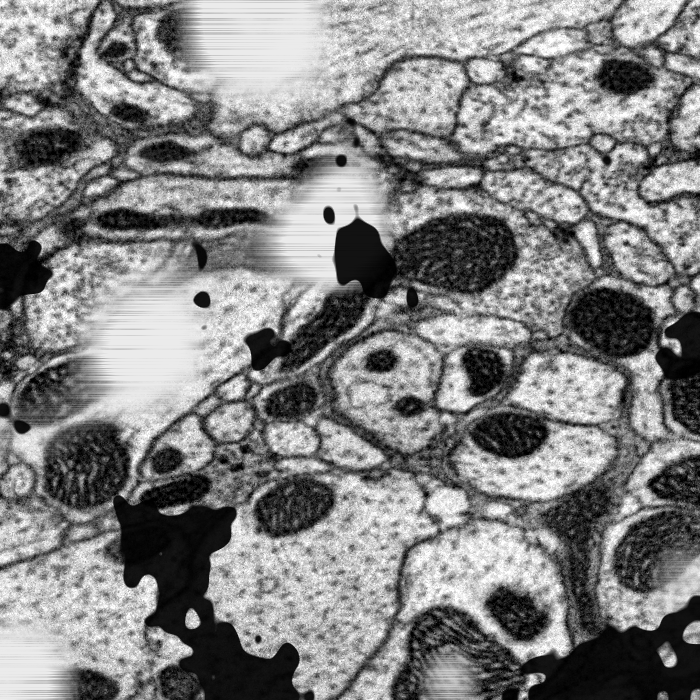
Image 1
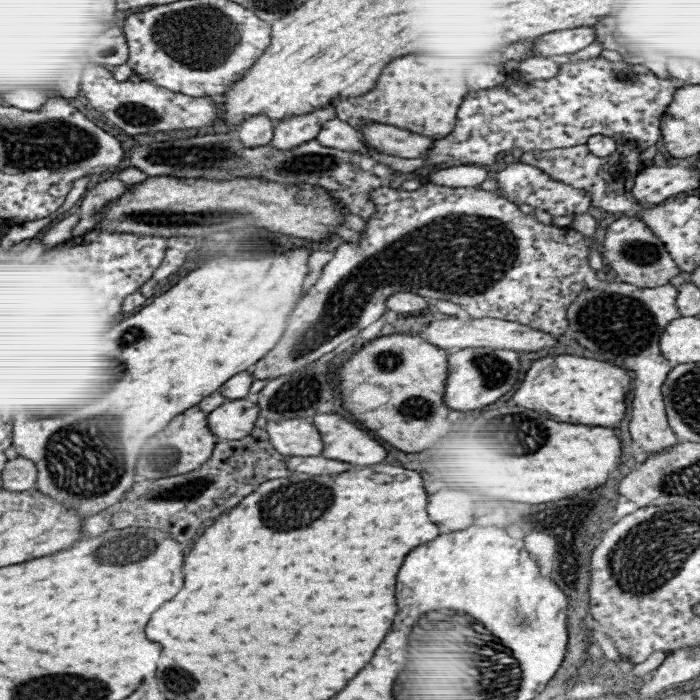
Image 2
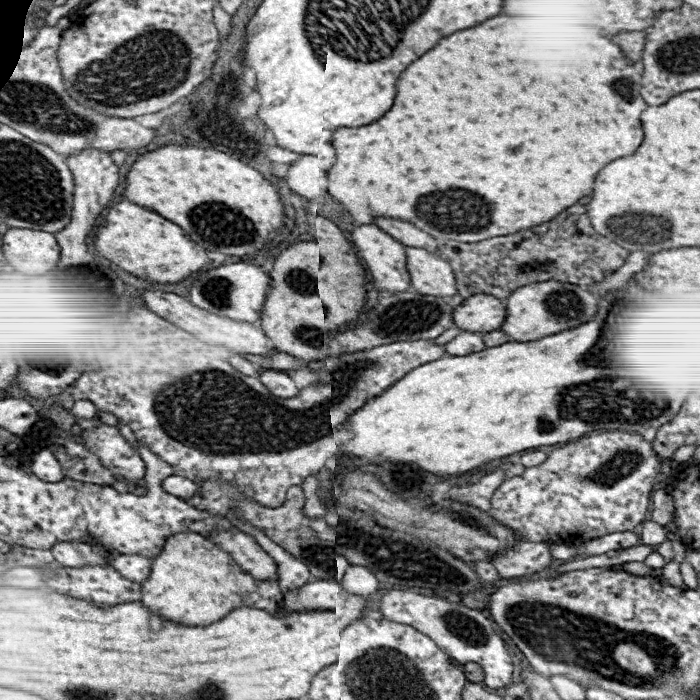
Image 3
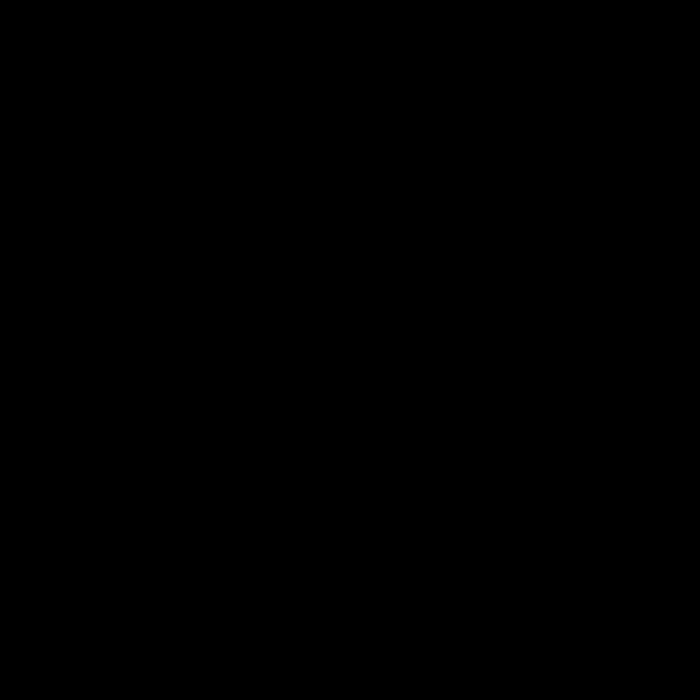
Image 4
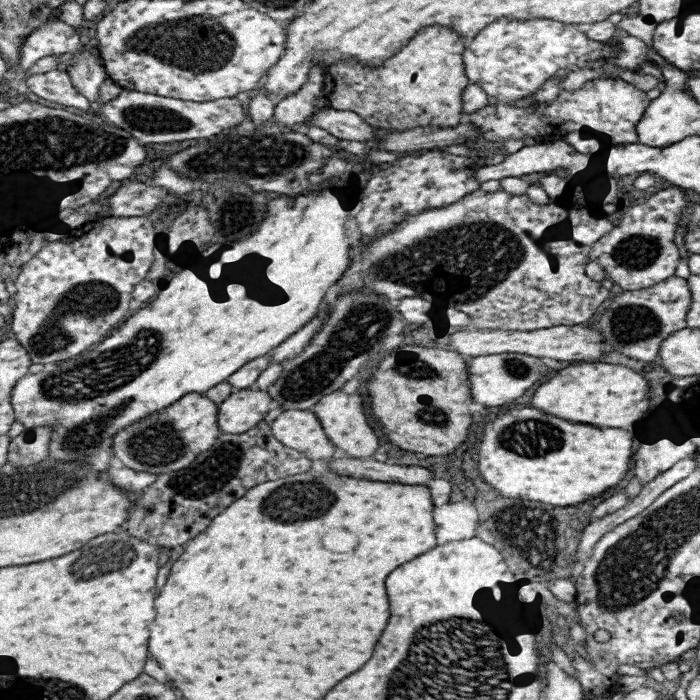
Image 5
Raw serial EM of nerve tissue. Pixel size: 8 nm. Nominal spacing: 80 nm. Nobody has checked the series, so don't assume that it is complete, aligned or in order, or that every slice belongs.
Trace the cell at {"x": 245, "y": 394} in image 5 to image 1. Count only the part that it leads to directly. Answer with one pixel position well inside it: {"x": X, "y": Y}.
{"x": 229, "y": 423}

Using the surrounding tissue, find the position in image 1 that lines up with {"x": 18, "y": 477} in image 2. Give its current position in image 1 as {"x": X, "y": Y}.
{"x": 18, "y": 477}

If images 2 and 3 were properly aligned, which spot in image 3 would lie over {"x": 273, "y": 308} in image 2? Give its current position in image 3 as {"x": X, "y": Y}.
{"x": 408, "y": 403}

